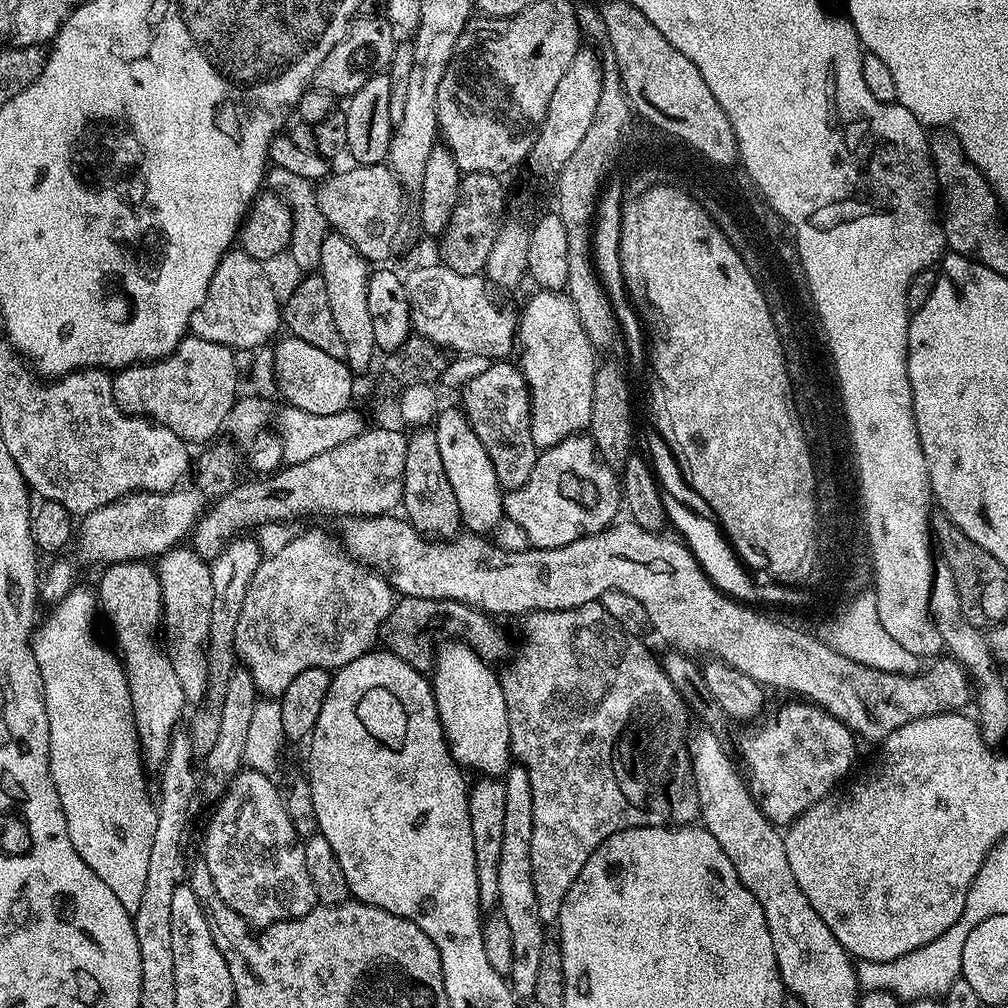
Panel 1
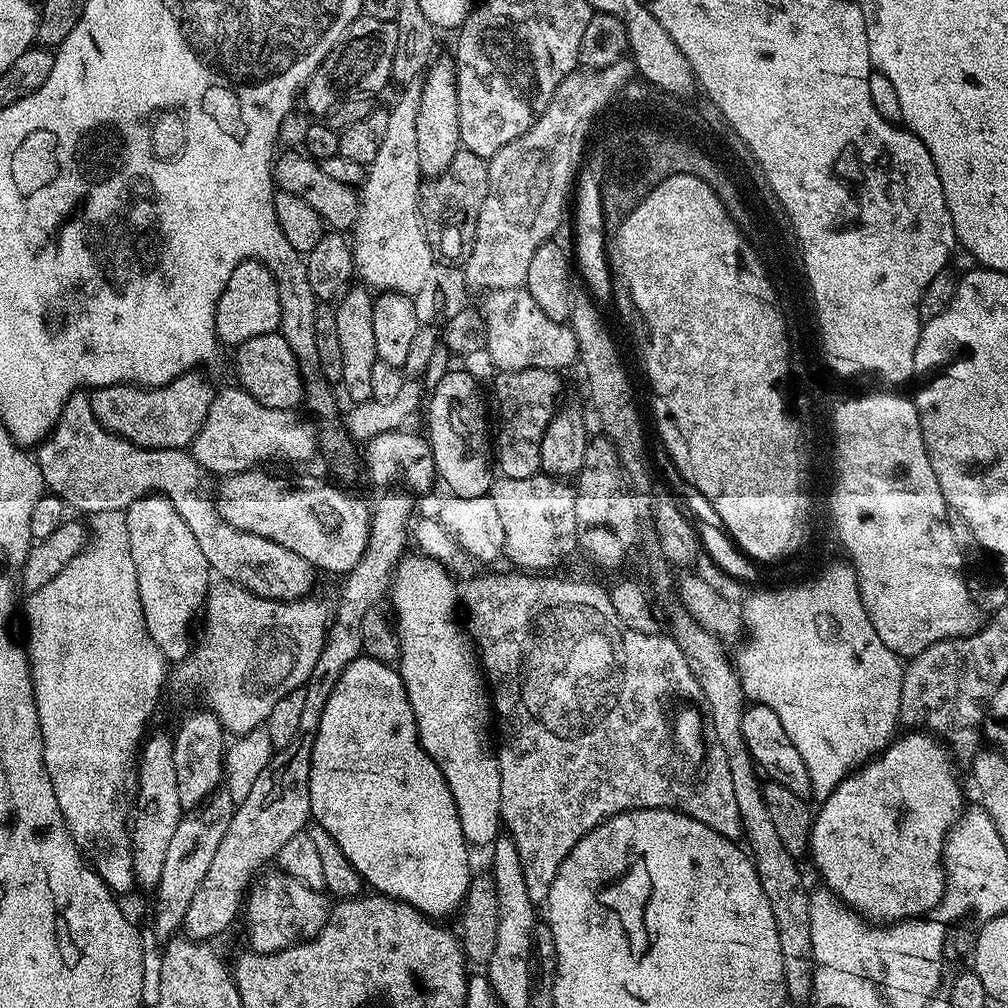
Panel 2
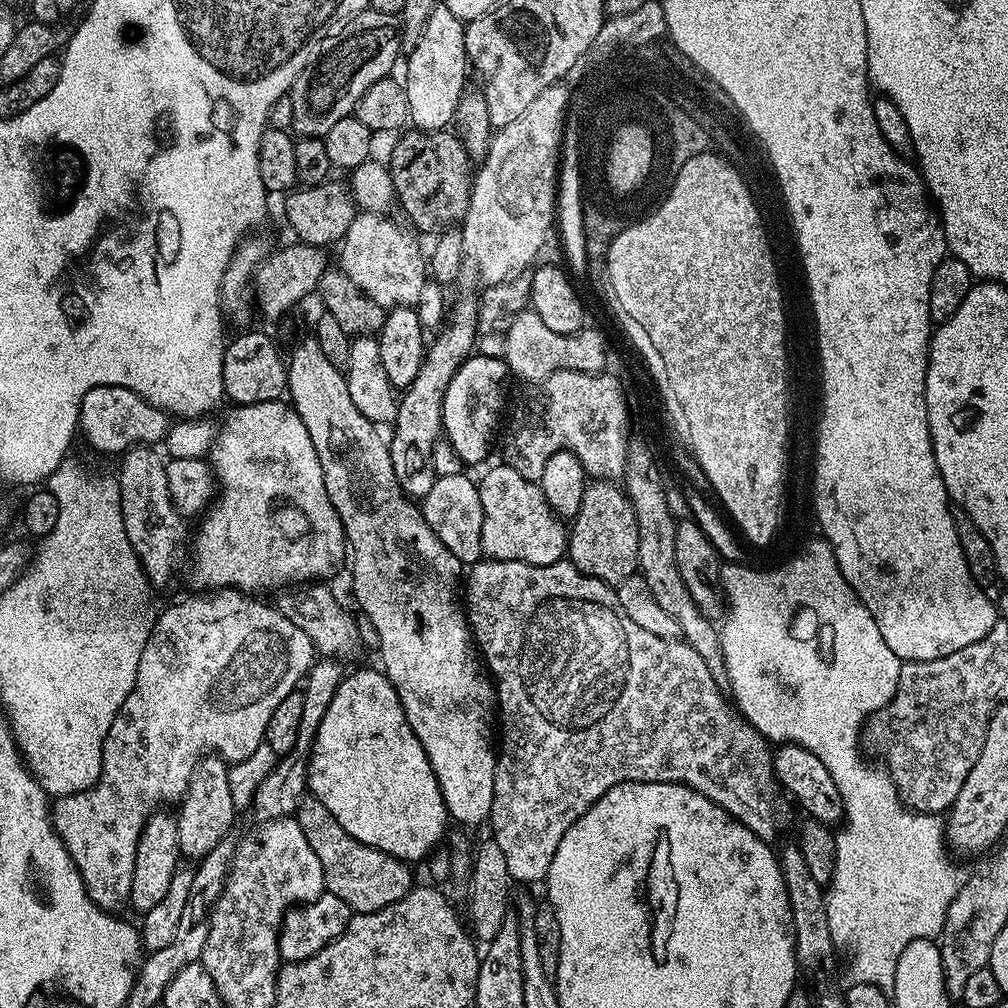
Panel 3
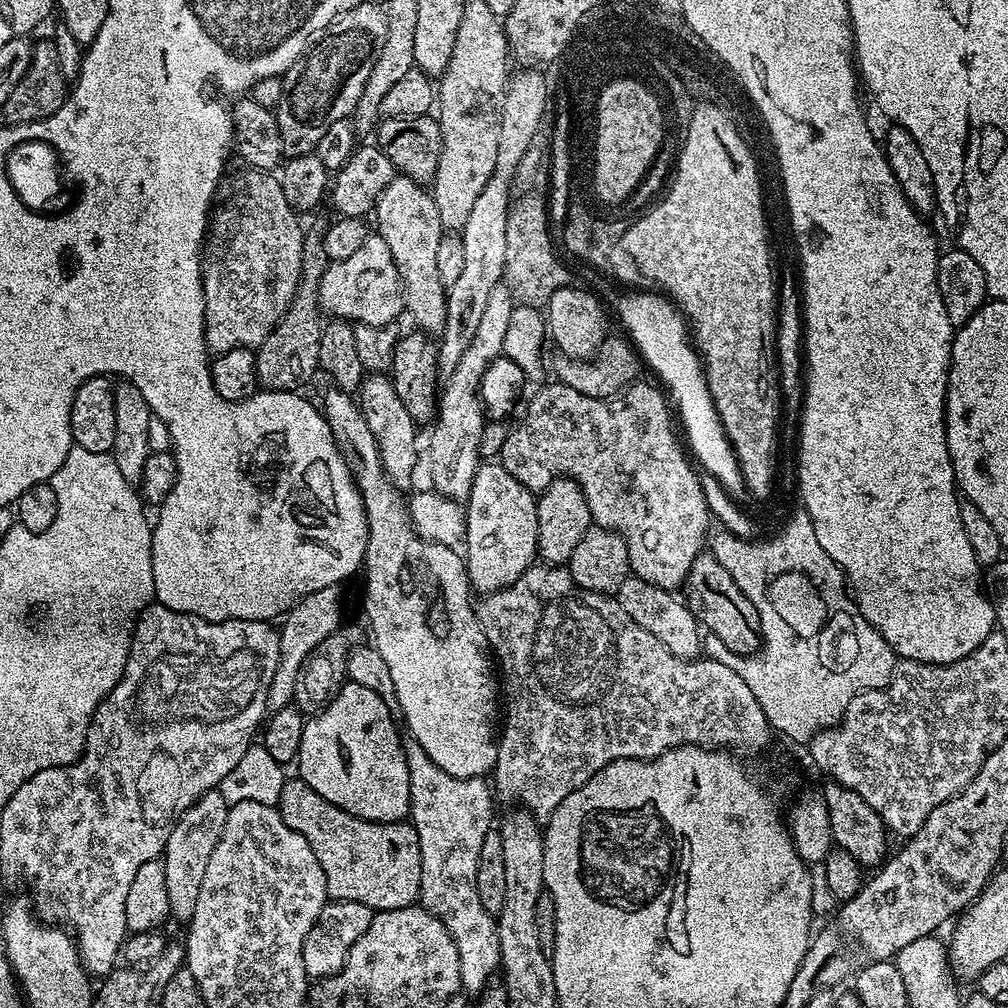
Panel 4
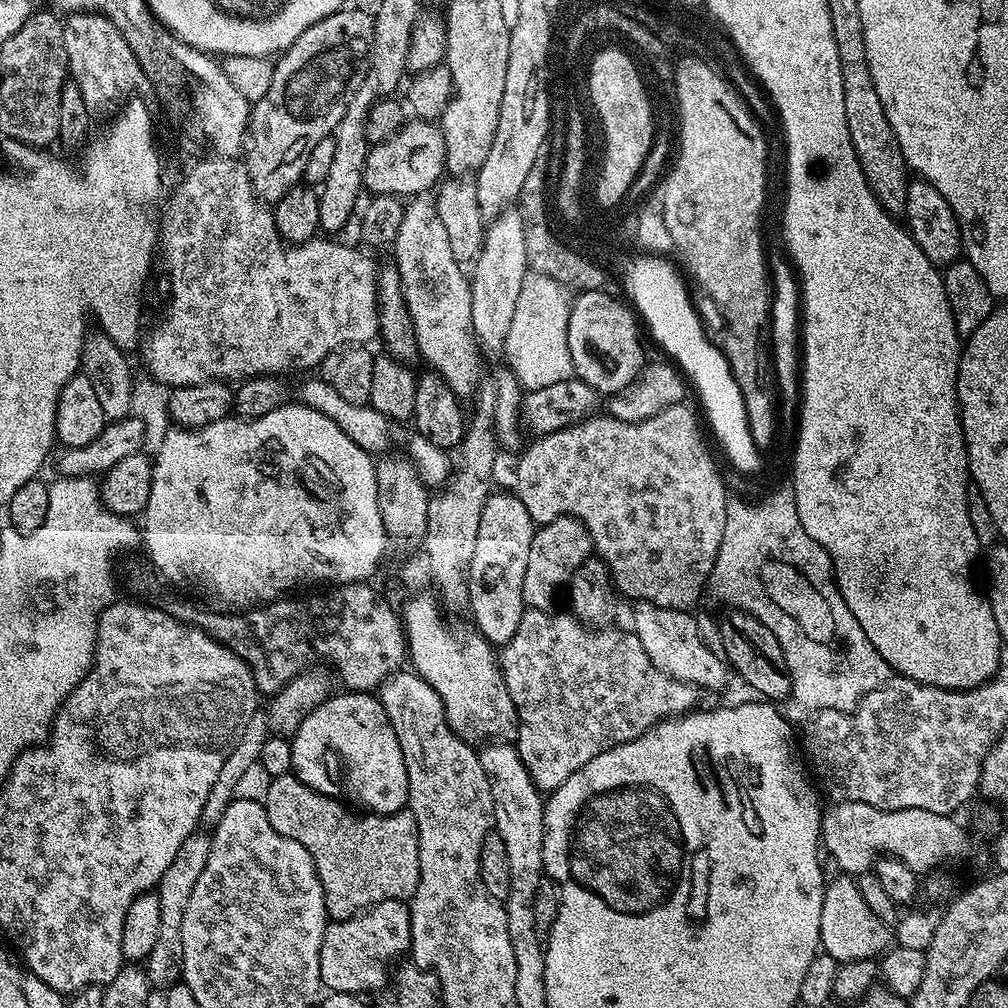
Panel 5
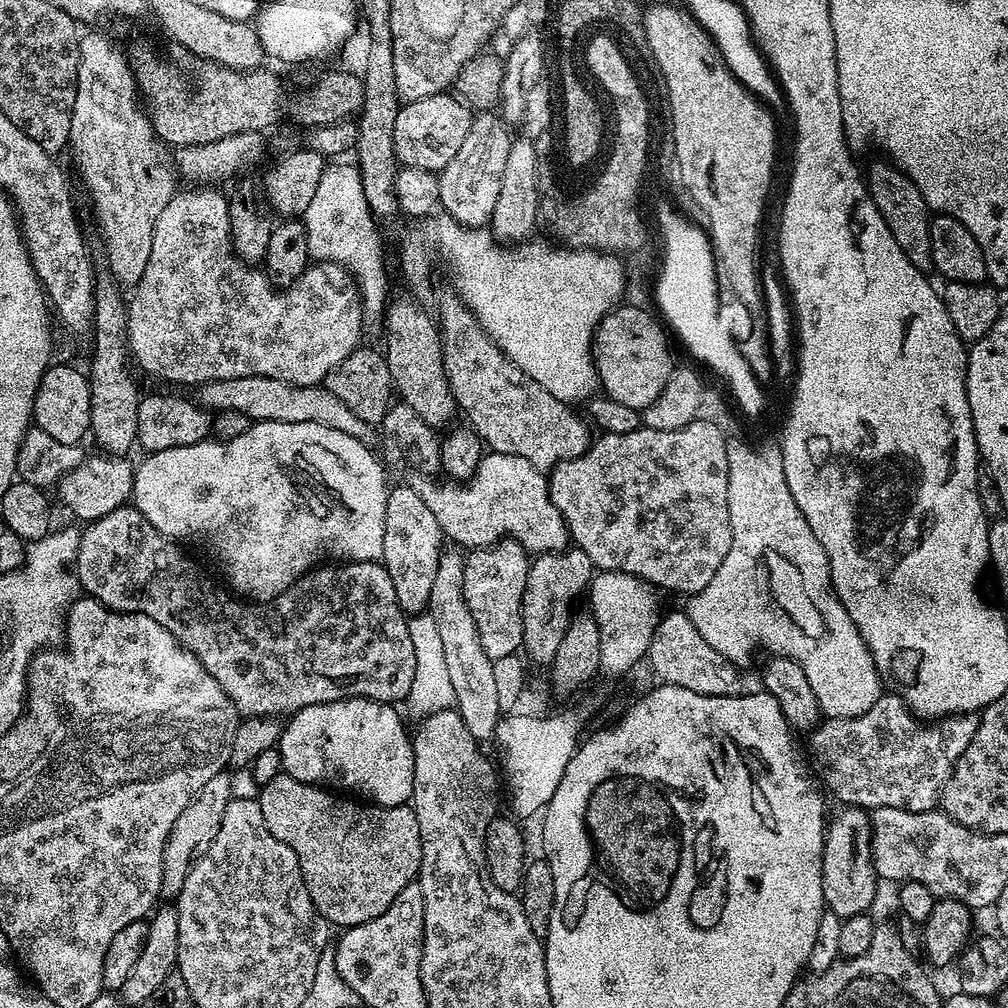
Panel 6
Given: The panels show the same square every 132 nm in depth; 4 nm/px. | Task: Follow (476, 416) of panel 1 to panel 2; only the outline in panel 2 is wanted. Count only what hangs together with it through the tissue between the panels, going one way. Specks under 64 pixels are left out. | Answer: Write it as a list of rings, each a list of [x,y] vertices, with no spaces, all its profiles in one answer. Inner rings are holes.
[[[527,368],[521,372],[500,372],[495,377],[500,429],[494,432],[494,464],[500,476],[530,478],[540,472],[542,438],[561,403],[560,380],[556,376],[559,375],[551,368]]]

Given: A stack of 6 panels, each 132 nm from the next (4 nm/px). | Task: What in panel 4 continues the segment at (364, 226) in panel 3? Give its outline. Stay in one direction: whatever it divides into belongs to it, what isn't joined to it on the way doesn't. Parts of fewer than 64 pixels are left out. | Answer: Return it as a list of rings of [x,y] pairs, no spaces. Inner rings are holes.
[[[379,234],[368,235],[366,242],[362,242],[362,246],[358,246],[357,252],[350,254],[350,258],[329,263],[327,266],[328,269],[320,272],[318,304],[325,313],[329,312],[329,317],[351,322],[353,325],[365,324],[377,328],[383,324],[393,323],[397,319],[395,316],[405,311],[404,297],[400,291],[398,266],[394,266],[390,246],[386,246],[386,242]]]

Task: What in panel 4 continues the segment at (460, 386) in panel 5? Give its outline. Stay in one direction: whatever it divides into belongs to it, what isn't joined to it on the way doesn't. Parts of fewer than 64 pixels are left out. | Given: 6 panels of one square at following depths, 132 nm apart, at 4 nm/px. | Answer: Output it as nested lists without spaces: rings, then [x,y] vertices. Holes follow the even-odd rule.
[[[395,175],[384,188],[384,193],[376,200],[375,216],[377,222],[380,223],[378,234],[386,242],[386,246],[390,246],[390,254],[394,258],[394,266],[398,266],[400,291],[404,297],[407,315],[412,315],[412,320],[416,323],[413,325],[425,334],[443,332],[448,298],[446,287],[439,280],[437,255],[439,242],[446,233],[442,226],[442,220],[438,218],[438,206],[434,206],[434,198],[431,191],[425,190],[419,183],[416,183],[406,175]]]

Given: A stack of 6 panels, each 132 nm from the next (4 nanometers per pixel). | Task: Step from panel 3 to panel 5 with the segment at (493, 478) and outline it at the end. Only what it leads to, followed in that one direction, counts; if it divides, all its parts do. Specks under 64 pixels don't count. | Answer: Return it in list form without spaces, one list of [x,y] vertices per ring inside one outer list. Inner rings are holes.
[[[493,491],[486,506],[482,506],[482,522],[478,522],[478,539],[468,571],[468,607],[470,616],[476,619],[475,631],[493,646],[506,645],[514,638],[526,610],[522,578],[526,578],[526,561],[530,559],[530,542],[536,529],[530,514],[526,514],[526,506],[511,491]]]

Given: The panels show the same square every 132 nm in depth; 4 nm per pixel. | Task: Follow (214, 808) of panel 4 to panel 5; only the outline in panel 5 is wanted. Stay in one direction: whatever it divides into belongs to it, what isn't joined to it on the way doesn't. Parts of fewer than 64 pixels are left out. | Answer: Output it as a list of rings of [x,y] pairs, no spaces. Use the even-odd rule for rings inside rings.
[[[194,834],[182,842],[178,854],[174,854],[174,862],[166,866],[166,874],[162,874],[160,883],[155,889],[160,908],[160,927],[158,939],[154,942],[154,950],[150,950],[146,961],[146,971],[149,985],[164,984],[171,986],[181,979],[182,965],[182,917],[186,914],[186,905],[190,903],[190,893],[194,891],[194,885],[206,870],[206,858],[210,858],[211,835]]]

